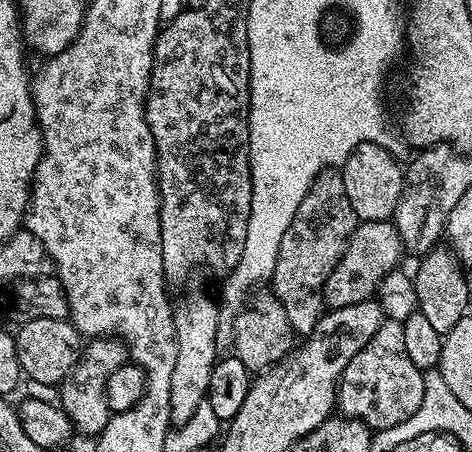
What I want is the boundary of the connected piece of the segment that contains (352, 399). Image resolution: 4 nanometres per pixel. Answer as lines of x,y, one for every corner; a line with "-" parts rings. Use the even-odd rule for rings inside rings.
384,319
381,330
369,338
365,350
345,366
345,370
339,379
339,390
337,393
337,408
344,417
352,420
360,420
372,430
380,428
392,428
397,426
397,422
405,422
417,406
421,406
421,398
425,394
425,382
423,381
424,369
413,366
413,361
409,358
405,350
405,330
402,323
397,320

